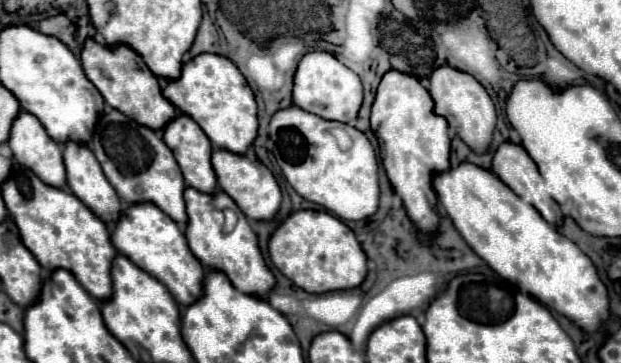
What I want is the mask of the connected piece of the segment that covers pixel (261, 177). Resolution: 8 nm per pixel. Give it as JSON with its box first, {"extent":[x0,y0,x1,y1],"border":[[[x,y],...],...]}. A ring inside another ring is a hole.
{"extent":[212,149,282,219],"border":[[[214,149],[212,151],[212,167],[216,171],[216,179],[218,179],[218,187],[228,193],[234,203],[240,207],[240,211],[248,217],[248,219],[272,219],[280,207],[282,201],[282,193],[280,187],[274,179],[274,175],[270,173],[270,169],[266,165],[262,165],[258,159],[252,159],[248,155],[236,155],[232,151],[226,149]]]}

